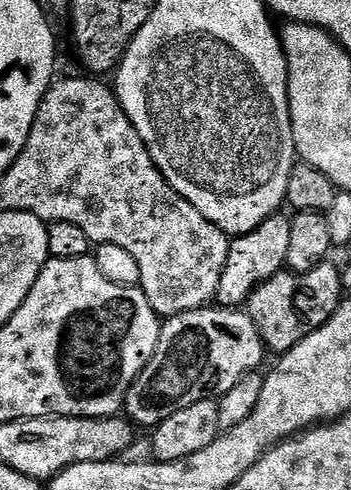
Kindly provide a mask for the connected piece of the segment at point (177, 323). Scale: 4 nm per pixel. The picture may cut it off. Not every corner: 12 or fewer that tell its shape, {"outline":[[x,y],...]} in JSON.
{"outline":[[239,307],[160,324],[123,400],[154,427],[221,399],[265,346]]}

